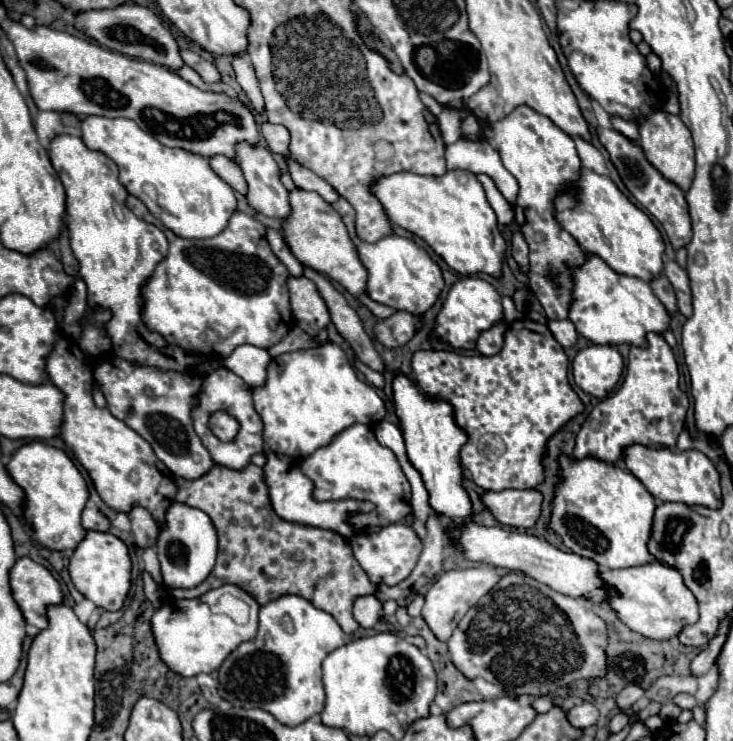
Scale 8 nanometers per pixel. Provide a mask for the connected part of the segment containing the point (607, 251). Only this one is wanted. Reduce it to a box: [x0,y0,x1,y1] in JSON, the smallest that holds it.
[556,169,666,281]

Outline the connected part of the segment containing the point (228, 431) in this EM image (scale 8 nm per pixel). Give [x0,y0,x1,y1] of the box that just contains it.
[208,411,240,441]

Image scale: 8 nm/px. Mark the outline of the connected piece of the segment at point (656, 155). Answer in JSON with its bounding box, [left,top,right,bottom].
[640,111,694,191]

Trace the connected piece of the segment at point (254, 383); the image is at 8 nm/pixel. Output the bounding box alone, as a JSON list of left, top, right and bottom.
[198,345,270,389]

